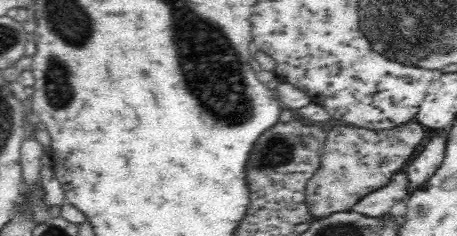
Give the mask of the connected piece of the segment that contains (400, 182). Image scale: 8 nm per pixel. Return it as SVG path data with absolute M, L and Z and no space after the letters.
M396 175L392 183L380 191L374 191L364 196L364 199L360 199L352 211L360 213L360 215L368 215L368 217L380 217L380 215L386 215L390 211L390 207L394 207L396 203L404 200L406 187L406 175Z

